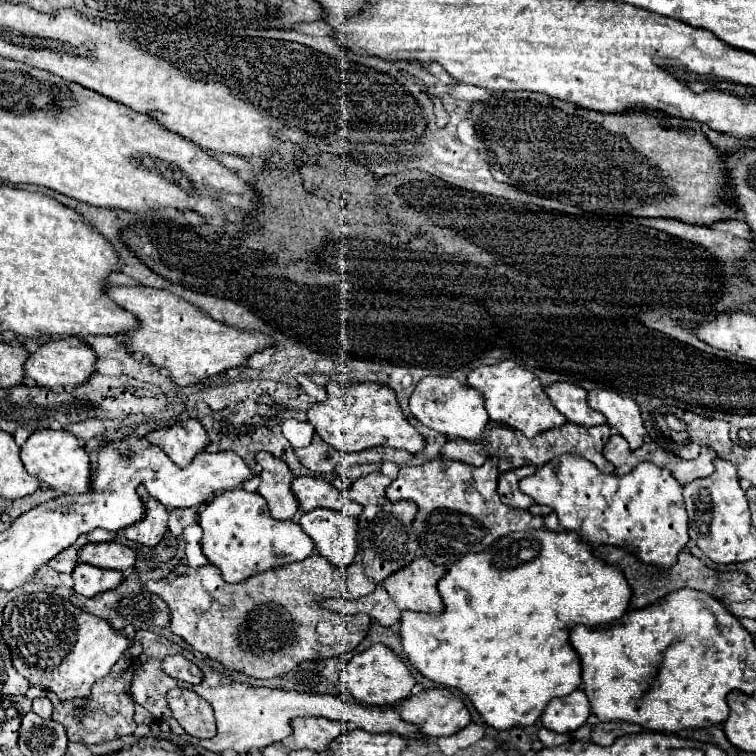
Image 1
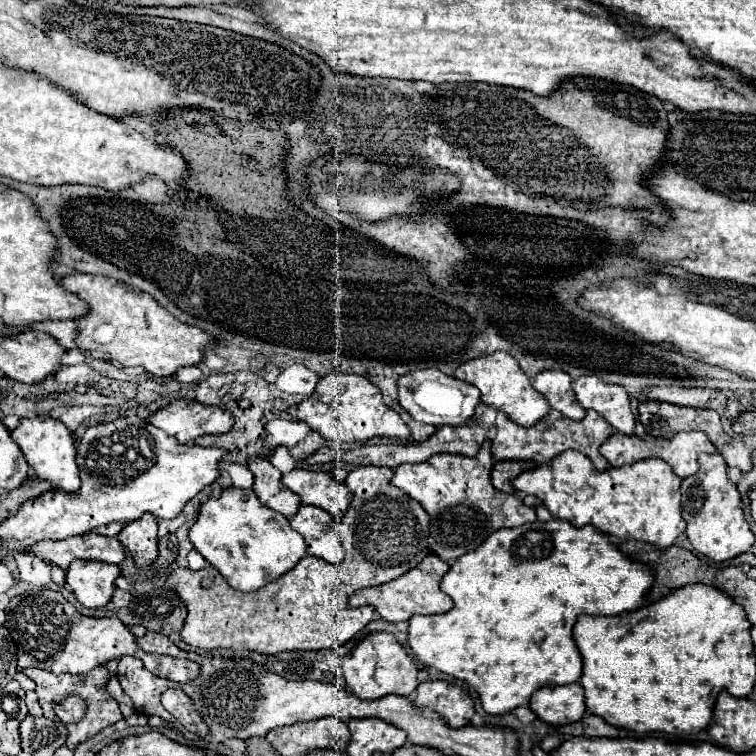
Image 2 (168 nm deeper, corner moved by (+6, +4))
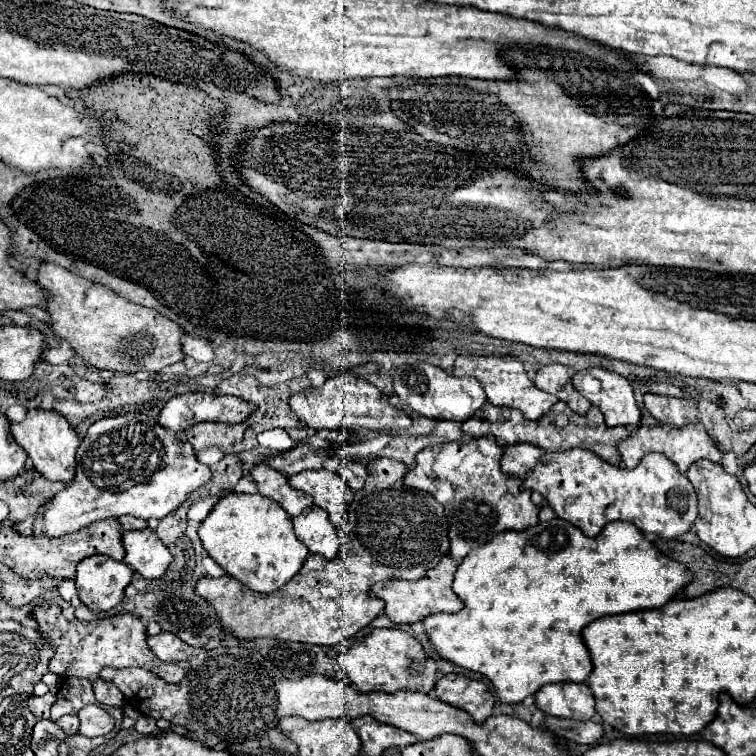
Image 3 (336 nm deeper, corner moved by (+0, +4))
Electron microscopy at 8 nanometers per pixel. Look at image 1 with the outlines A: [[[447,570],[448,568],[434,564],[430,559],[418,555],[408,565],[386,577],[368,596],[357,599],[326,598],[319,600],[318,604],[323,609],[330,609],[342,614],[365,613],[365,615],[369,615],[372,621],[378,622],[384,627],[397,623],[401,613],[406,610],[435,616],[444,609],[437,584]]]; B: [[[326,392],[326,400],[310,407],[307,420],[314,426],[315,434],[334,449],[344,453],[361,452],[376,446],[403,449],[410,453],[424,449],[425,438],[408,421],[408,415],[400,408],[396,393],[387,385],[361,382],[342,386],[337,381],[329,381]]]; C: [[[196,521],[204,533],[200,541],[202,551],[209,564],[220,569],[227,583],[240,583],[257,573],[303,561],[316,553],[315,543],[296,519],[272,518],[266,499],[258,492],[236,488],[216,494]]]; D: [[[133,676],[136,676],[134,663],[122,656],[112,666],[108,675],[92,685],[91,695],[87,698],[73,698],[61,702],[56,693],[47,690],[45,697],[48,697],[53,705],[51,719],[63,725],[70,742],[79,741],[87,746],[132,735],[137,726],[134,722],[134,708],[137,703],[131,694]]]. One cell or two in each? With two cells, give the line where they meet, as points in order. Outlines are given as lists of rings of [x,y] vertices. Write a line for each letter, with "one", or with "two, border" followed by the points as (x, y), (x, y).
A: one
B: one
C: one
D: one

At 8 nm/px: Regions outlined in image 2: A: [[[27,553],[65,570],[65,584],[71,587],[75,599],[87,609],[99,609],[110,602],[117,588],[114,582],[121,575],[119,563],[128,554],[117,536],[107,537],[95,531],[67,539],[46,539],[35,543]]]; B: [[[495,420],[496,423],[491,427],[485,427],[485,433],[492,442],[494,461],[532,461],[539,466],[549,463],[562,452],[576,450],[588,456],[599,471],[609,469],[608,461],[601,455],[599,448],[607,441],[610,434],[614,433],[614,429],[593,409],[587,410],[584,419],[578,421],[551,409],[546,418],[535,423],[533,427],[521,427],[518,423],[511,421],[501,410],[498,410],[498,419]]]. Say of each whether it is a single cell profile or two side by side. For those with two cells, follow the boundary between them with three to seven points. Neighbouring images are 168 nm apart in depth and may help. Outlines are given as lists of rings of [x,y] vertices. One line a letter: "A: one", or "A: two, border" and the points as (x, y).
A: two, border (118, 565), (102, 560), (80, 558), (74, 559), (67, 566), (66, 570)
B: one

